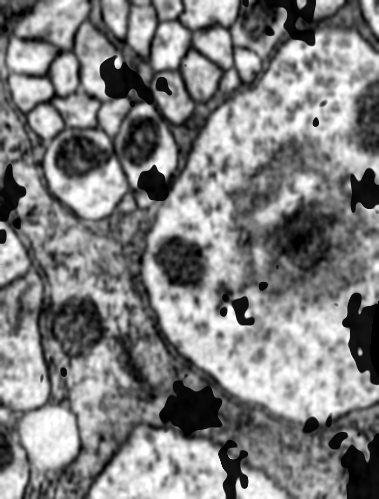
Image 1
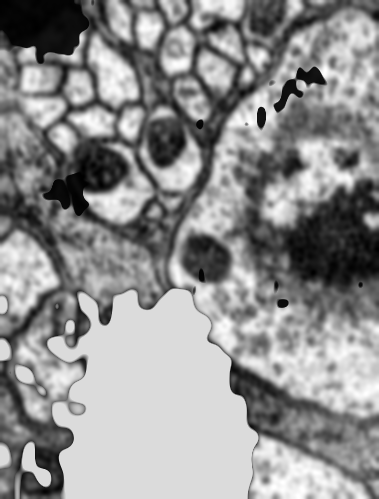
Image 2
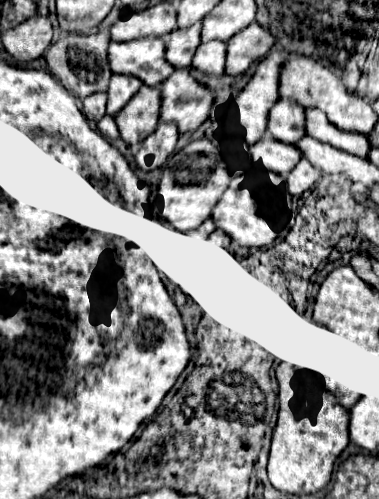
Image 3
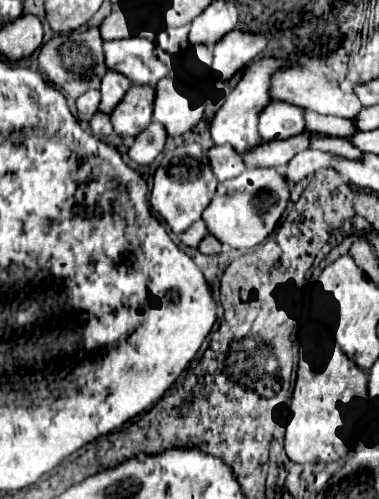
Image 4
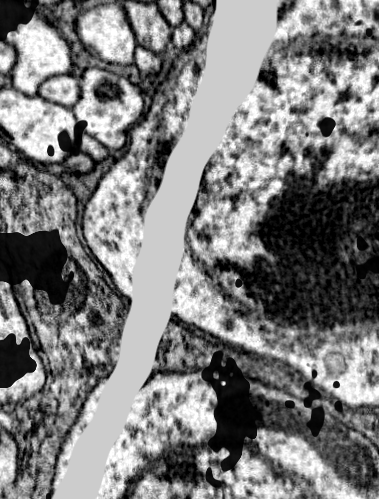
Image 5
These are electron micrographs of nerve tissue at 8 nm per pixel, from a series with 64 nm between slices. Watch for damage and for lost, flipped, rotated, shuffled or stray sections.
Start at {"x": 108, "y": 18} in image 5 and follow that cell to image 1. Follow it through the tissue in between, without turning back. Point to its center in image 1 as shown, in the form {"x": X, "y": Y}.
{"x": 172, "y": 41}

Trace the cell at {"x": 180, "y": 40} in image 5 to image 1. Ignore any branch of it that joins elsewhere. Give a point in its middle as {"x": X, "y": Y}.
{"x": 231, "y": 81}

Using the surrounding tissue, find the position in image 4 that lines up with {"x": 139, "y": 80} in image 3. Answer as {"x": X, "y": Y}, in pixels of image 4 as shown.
{"x": 129, "y": 79}

